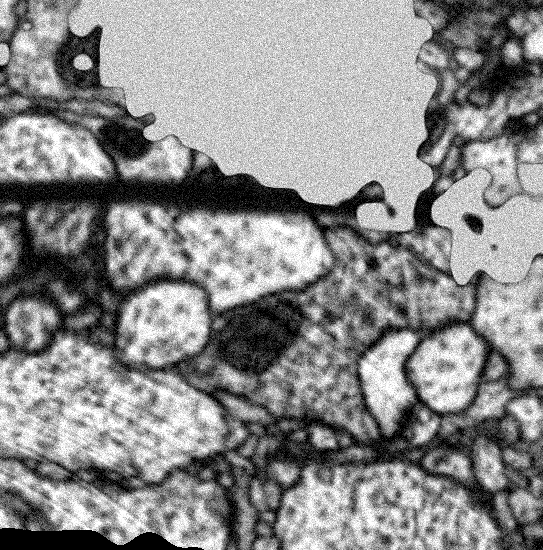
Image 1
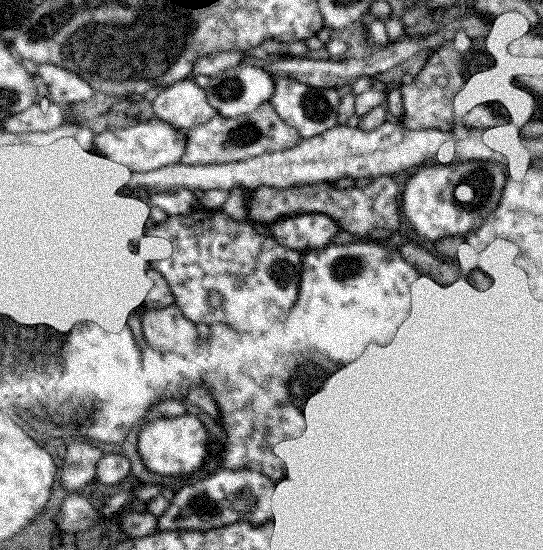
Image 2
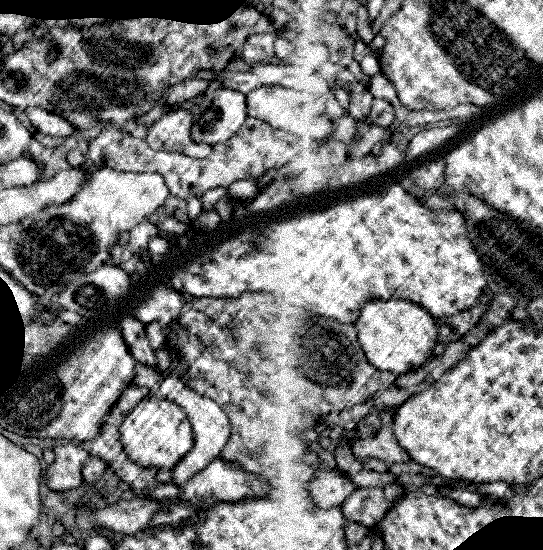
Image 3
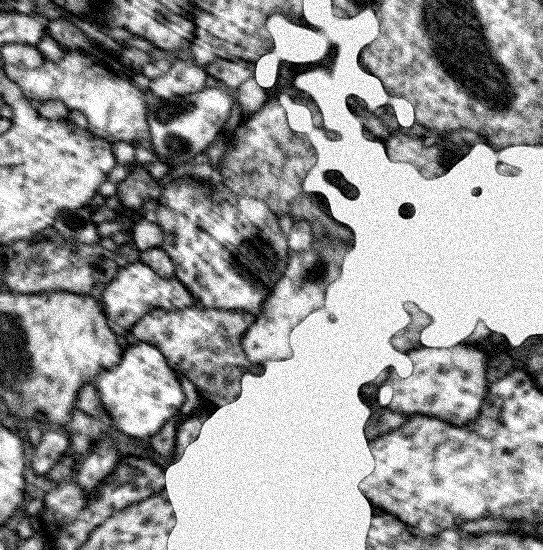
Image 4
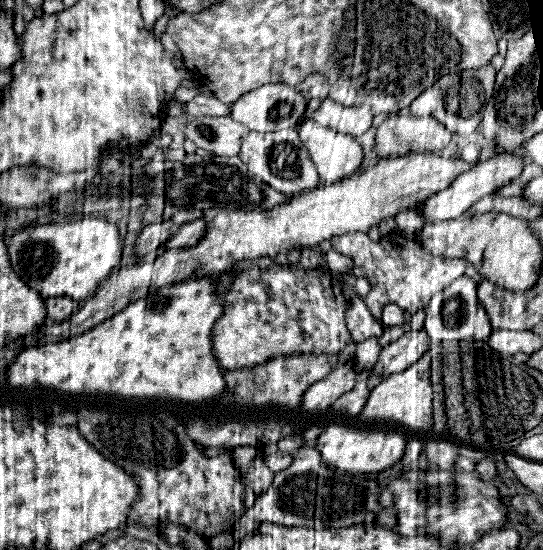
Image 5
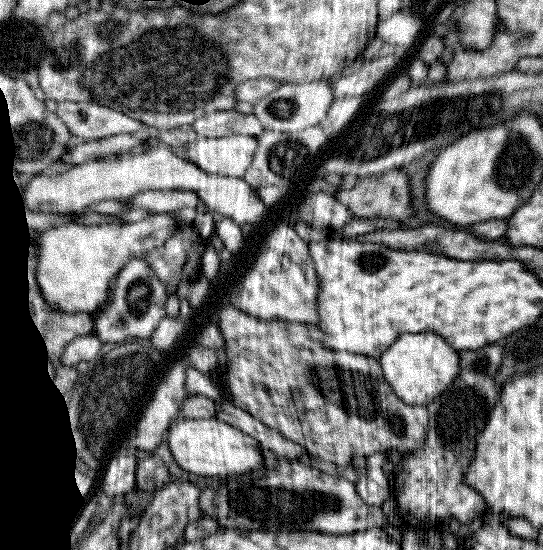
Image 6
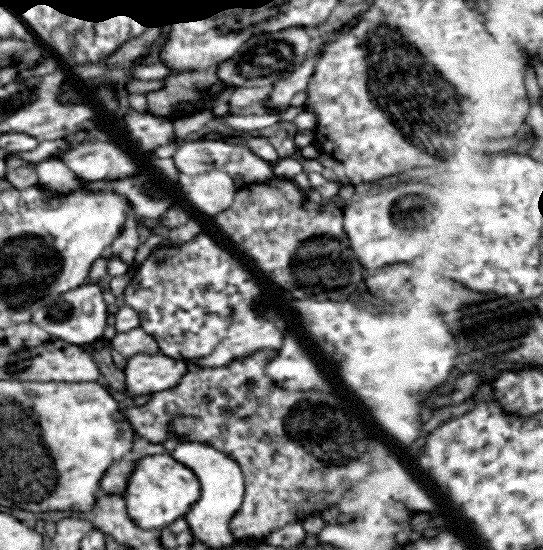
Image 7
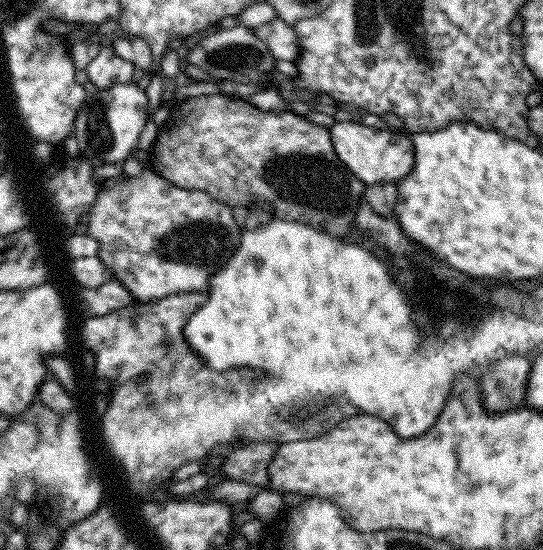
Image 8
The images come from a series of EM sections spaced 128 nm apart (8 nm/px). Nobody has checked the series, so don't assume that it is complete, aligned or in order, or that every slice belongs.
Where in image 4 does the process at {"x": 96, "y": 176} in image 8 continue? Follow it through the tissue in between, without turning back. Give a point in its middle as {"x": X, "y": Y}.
{"x": 158, "y": 171}

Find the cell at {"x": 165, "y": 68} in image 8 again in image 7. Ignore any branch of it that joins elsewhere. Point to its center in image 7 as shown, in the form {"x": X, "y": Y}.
{"x": 208, "y": 194}

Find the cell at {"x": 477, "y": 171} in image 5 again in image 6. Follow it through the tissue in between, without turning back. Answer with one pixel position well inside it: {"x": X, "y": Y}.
{"x": 155, "y": 201}

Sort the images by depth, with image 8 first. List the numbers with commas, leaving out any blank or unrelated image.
8, 4, 1, 7, 3, 2, 6, 5

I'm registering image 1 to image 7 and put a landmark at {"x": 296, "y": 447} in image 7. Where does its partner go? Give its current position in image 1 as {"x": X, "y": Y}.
{"x": 293, "y": 343}

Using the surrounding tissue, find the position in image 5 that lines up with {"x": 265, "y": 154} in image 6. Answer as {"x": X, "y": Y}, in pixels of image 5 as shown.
{"x": 304, "y": 157}

